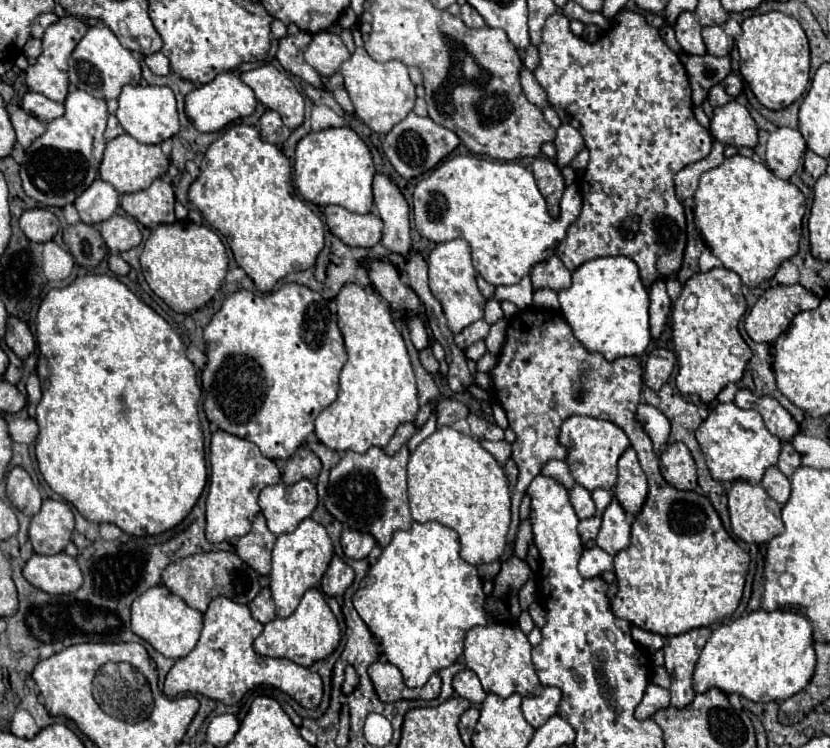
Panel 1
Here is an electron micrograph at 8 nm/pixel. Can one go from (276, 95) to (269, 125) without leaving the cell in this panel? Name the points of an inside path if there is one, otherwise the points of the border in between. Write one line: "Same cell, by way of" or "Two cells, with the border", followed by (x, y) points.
Two cells, with the border (267, 109), (275, 110), (276, 112), (280, 113), (284, 128)

